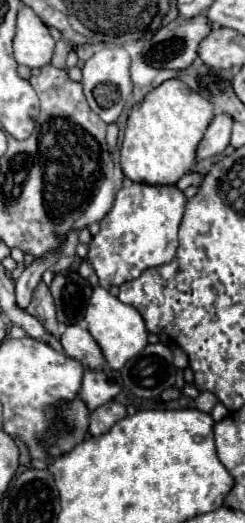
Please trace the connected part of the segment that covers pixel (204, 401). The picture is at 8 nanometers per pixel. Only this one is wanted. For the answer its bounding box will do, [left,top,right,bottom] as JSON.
[196,392,216,412]

